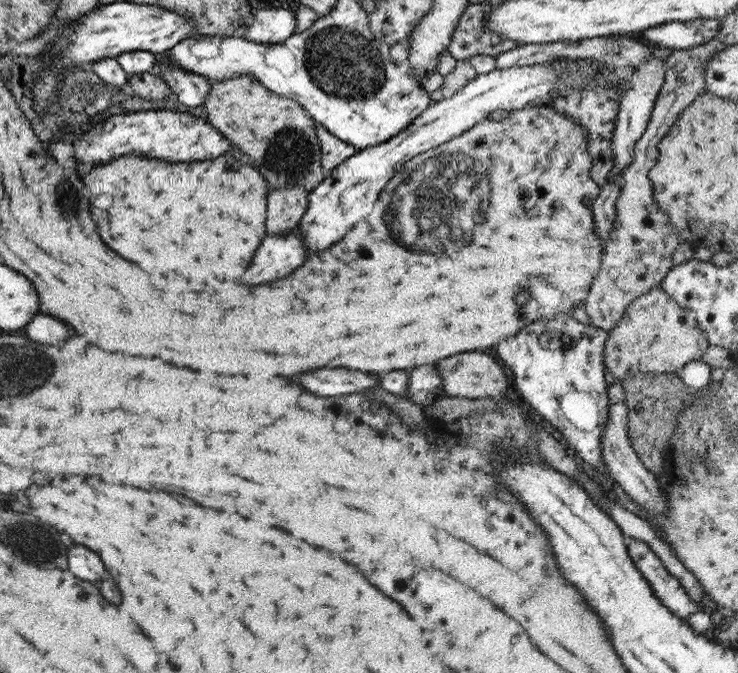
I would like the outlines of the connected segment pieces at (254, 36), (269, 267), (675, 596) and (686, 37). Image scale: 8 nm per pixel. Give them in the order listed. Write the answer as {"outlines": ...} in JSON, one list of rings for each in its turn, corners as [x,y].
{"outlines":[[[[283,7],[258,8],[252,22],[239,34],[249,42],[279,44],[295,32],[294,12]]],[[[297,228],[287,234],[265,236],[257,246],[249,268],[241,276],[241,284],[257,286],[261,282],[279,280],[304,265],[307,256],[303,236]]],[[[627,537],[625,546],[633,565],[642,574],[642,577],[649,583],[653,595],[659,602],[668,608],[673,615],[685,619],[699,610],[697,604],[685,594],[685,589],[661,563],[647,543],[635,537]]],[[[717,18],[697,19],[686,22],[667,22],[643,31],[643,38],[653,46],[668,49],[688,49],[700,46],[720,32]]]]}

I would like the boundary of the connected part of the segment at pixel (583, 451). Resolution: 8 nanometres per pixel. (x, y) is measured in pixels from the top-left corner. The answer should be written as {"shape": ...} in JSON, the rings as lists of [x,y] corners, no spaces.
{"shape":[[[566,313],[553,316],[551,320],[535,320],[521,328],[515,336],[507,336],[499,344],[495,344],[495,354],[511,372],[514,390],[519,392],[523,401],[561,433],[572,455],[581,457],[603,474],[606,472],[605,463],[601,461],[601,437],[604,436],[609,416],[609,400],[606,394],[608,376],[605,375],[602,365],[606,333],[596,326],[579,323],[570,313]]]}

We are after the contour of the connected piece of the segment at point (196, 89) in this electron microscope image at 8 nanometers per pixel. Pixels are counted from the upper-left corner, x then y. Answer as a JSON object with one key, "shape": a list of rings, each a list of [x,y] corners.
{"shape":[[[166,52],[153,53],[155,65],[153,70],[158,70],[157,74],[168,86],[170,92],[177,96],[179,104],[185,106],[201,106],[204,98],[209,94],[209,80],[205,76],[189,74],[183,72],[181,68],[175,68],[169,62],[169,54]]]}

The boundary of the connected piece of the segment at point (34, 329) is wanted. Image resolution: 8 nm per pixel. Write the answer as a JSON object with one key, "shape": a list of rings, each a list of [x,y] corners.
{"shape":[[[39,312],[31,317],[23,330],[23,336],[39,344],[63,344],[73,336],[73,330],[65,326],[61,320]]]}

